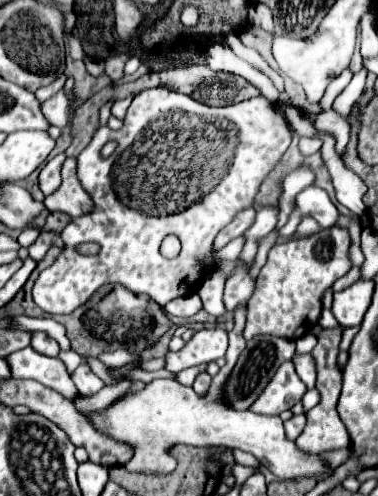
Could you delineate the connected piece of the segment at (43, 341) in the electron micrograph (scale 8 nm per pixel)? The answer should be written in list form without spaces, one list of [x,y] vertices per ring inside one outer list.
[[[33,332],[31,348],[35,348],[39,354],[45,354],[45,356],[57,356],[59,354],[59,344],[45,332]]]

